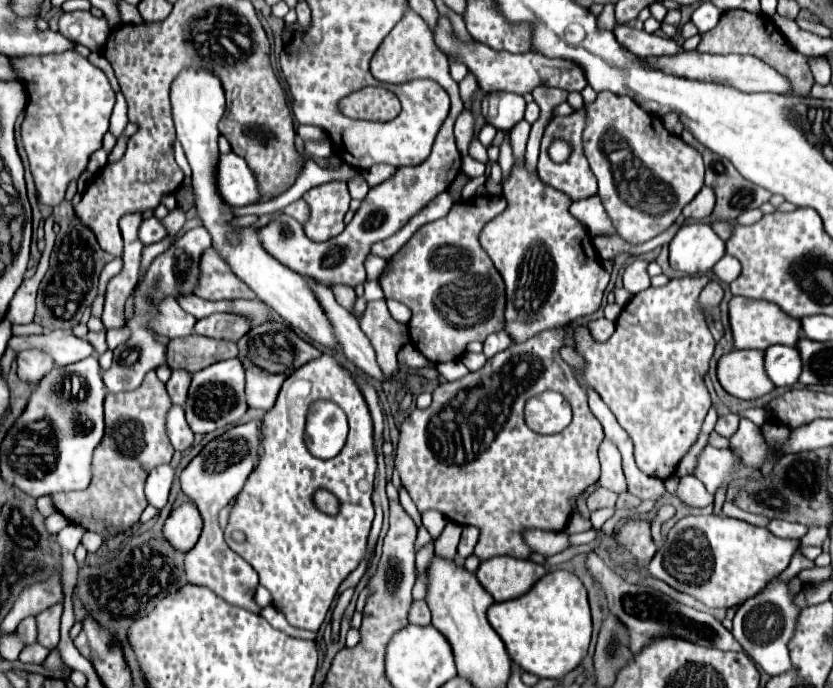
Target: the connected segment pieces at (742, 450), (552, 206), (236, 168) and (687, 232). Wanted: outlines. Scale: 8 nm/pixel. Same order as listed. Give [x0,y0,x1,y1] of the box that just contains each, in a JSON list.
[[730,419,770,469],[480,161,610,343],[216,153,260,207],[670,225,724,275]]

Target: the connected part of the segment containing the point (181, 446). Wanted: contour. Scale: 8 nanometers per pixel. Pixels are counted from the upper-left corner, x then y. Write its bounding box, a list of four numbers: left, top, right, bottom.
[166,405,194,451]

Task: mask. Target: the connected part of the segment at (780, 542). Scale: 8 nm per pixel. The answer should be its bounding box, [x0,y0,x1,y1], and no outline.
[648,515,800,609]

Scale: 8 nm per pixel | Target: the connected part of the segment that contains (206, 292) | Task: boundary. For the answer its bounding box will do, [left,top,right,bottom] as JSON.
[194,247,252,301]

